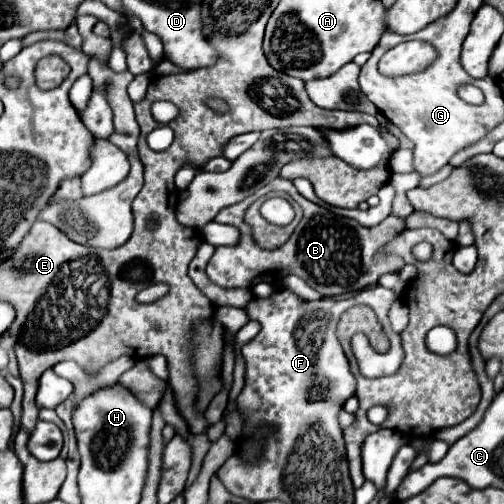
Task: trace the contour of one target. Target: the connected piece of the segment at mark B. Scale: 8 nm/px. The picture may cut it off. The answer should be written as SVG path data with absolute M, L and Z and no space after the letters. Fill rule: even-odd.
M283 178L271 180L267 186L263 186L261 190L257 190L243 202L221 210L215 220L221 224L241 228L241 238L238 244L215 248L215 254L211 256L211 260L207 264L207 274L211 276L211 280L215 284L219 284L223 288L253 288L259 282L279 284L285 276L295 274L295 276L303 278L311 288L319 290L323 296L341 296L347 292L359 292L367 286L375 286L383 274L397 274L405 266L405 262L401 258L377 256L377 250L383 244L387 244L387 240L395 238L397 234L407 230L405 218L389 216L381 224L377 224L373 228L365 228L355 220L333 216L327 208L305 200L295 190L295 186ZM267 192L287 192L303 208L303 222L299 222L299 226L295 228L291 238L275 250L259 248L253 240L251 228L243 220L247 206L251 206L257 198L265 196Z

